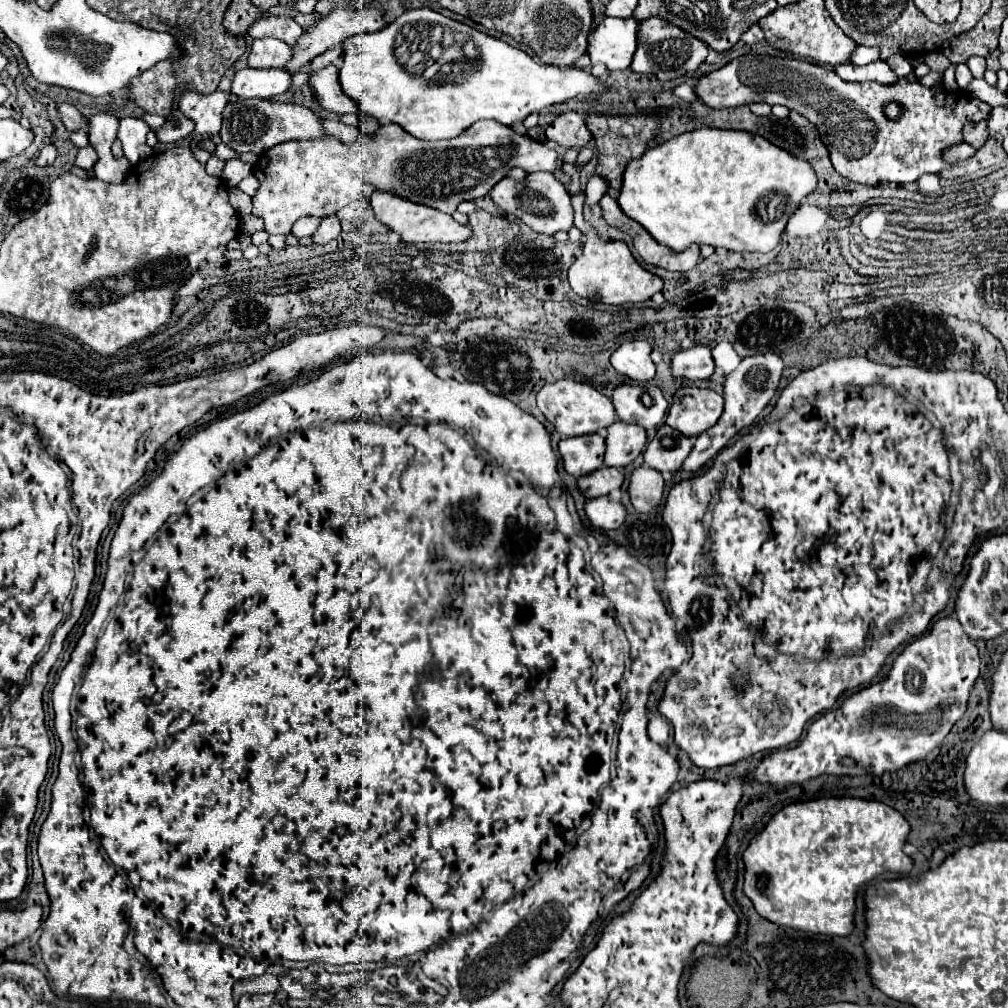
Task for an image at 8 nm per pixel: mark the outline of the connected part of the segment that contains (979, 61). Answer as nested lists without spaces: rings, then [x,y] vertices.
[[[972,56],[967,61],[967,66],[974,78],[983,78],[986,71],[986,59],[980,56]]]

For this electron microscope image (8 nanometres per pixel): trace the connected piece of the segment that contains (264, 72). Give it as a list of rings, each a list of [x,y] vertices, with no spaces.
[[[242,68],[234,74],[230,92],[238,98],[270,100],[290,88],[292,76],[282,68]]]

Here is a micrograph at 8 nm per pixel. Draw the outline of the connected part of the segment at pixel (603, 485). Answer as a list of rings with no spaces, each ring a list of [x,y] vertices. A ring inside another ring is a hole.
[[[602,466],[586,476],[580,476],[578,488],[586,498],[598,498],[598,496],[606,496],[612,490],[620,488],[622,482],[624,482],[624,474],[618,468]]]

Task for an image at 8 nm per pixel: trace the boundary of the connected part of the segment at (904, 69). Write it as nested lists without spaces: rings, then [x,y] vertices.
[[[894,56],[894,58],[886,60],[886,62],[896,72],[896,76],[908,76],[912,72],[912,64],[906,58],[902,58],[902,56]]]

